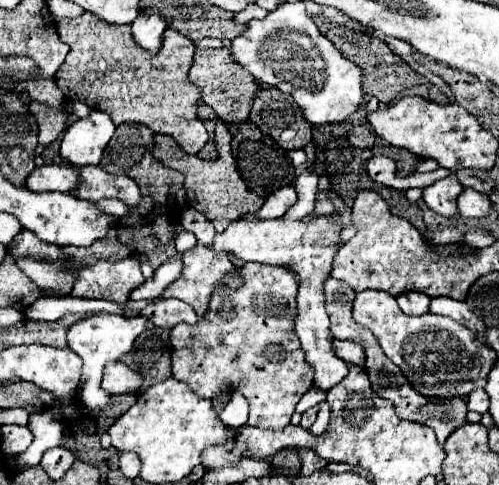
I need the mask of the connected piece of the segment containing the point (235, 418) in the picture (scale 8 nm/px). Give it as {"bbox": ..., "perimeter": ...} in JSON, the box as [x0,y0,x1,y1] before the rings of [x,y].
{"bbox":[221,393,249,429],"perimeter":[[[233,393],[231,401],[227,403],[227,407],[221,413],[221,421],[227,427],[237,429],[237,427],[241,427],[241,425],[247,423],[247,409],[249,409],[247,399],[241,393]]]}

